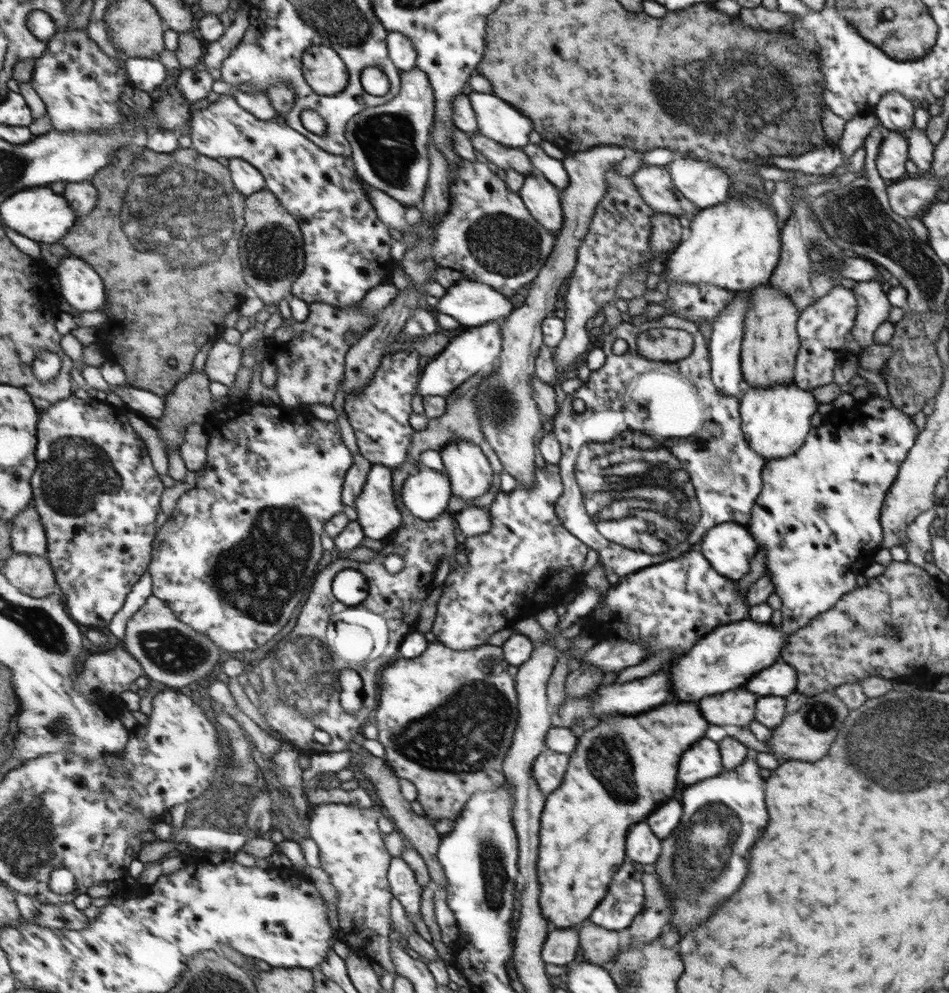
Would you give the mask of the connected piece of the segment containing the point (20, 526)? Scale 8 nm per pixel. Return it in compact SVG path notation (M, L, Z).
M36 499L26 512L12 521L13 547L18 553L49 556L49 538L42 515L36 506Z

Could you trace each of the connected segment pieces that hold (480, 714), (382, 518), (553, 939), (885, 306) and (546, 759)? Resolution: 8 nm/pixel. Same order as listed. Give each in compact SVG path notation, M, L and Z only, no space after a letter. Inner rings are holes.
M435 640L418 658L398 656L396 661L378 672L381 690L378 707L372 716L379 730L377 741L384 747L384 759L394 774L418 788L418 802L426 813L425 817L432 821L455 820L465 809L468 796L504 783L504 762L513 745L512 734L515 734L519 718L517 686L506 668L508 664L502 648L486 644L470 650L454 650Z
M381 464L371 466L362 494L354 502L365 538L385 540L404 521L395 505L392 490L393 470Z
M579 926L552 928L544 941L542 958L545 964L566 966L575 961L579 948Z
M878 281L855 282L853 290L857 294L859 308L851 336L864 349L872 344L878 326L888 320L892 303L888 302Z
M546 747L532 764L532 777L536 779L540 791L548 796L561 785L566 774L570 755L561 754Z

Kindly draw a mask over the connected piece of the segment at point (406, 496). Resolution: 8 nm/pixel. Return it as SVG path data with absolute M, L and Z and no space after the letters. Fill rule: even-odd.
M422 467L404 481L401 496L404 506L422 520L434 520L446 512L453 495L453 482L448 474Z

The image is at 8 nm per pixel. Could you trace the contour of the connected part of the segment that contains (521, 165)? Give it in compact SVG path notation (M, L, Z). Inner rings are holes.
M480 133L470 136L470 140L475 150L502 170L516 170L524 176L535 171L530 158L520 147L504 146Z

